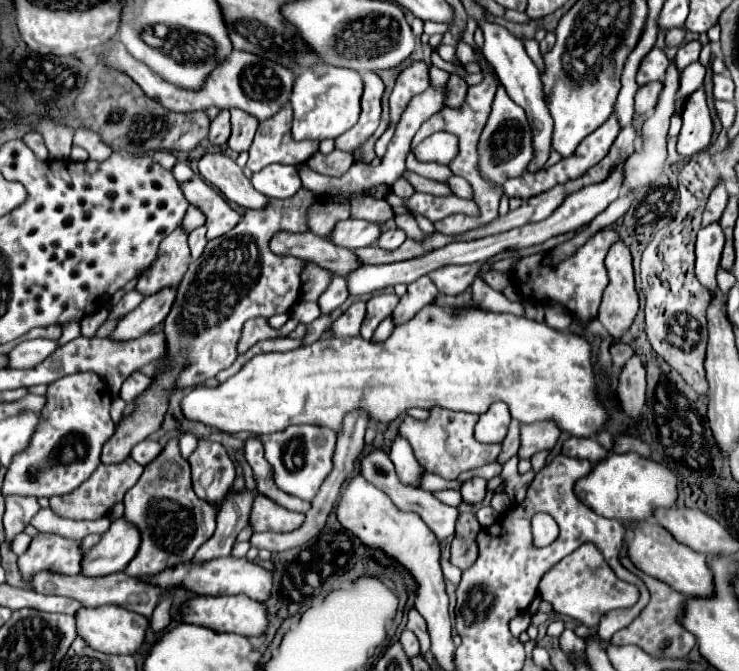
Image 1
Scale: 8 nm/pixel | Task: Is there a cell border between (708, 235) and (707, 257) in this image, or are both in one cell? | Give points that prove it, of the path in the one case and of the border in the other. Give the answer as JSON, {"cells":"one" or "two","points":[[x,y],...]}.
{"cells":"one","points":[[704,253]]}

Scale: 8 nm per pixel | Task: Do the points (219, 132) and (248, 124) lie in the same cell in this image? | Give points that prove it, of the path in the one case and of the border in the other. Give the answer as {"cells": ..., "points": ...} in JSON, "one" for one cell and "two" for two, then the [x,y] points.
{"cells":"two","points":[[226,146],[226,143],[228,142],[231,133],[230,110]]}

